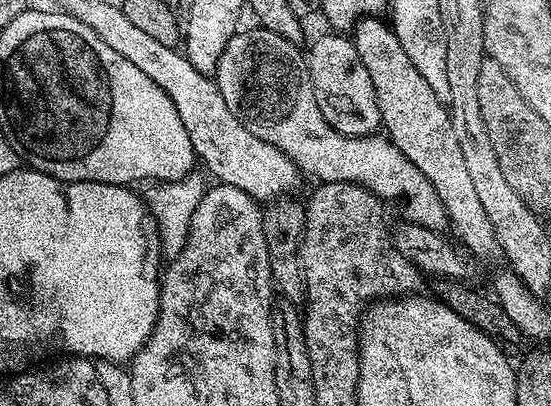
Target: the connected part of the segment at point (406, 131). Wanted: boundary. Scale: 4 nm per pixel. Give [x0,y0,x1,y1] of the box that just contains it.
[351,18,501,260]

